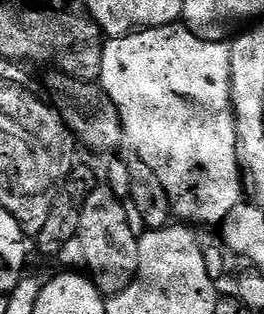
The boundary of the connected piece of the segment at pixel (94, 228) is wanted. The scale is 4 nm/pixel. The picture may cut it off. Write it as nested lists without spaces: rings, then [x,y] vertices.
[[[96,185],[81,213],[78,237],[85,245],[85,267],[95,286],[107,297],[125,290],[135,280],[139,268],[139,235],[125,204],[110,185]]]

